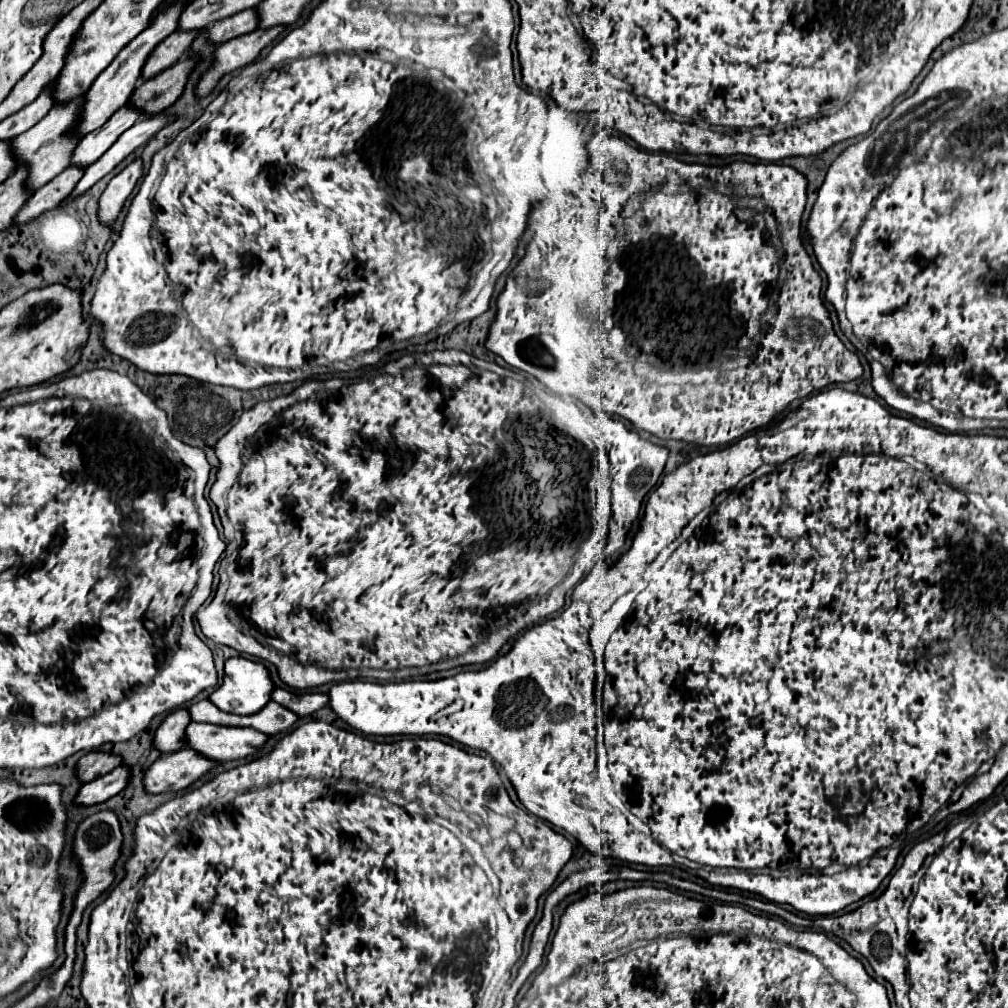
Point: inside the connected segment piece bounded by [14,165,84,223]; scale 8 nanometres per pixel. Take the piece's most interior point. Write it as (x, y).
(54, 192)

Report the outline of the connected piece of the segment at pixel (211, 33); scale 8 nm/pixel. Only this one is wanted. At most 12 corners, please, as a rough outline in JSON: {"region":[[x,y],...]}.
{"region":[[256,7],[214,23],[208,39],[230,41],[260,27]]}

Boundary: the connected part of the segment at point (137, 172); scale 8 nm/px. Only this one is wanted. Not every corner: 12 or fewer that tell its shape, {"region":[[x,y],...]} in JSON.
{"region":[[142,159],[110,179],[98,217],[114,223],[126,197],[142,177]]}

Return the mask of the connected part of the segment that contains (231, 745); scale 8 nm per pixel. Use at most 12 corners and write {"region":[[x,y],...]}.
{"region":[[190,723],[188,747],[216,761],[254,755],[268,735]]}

